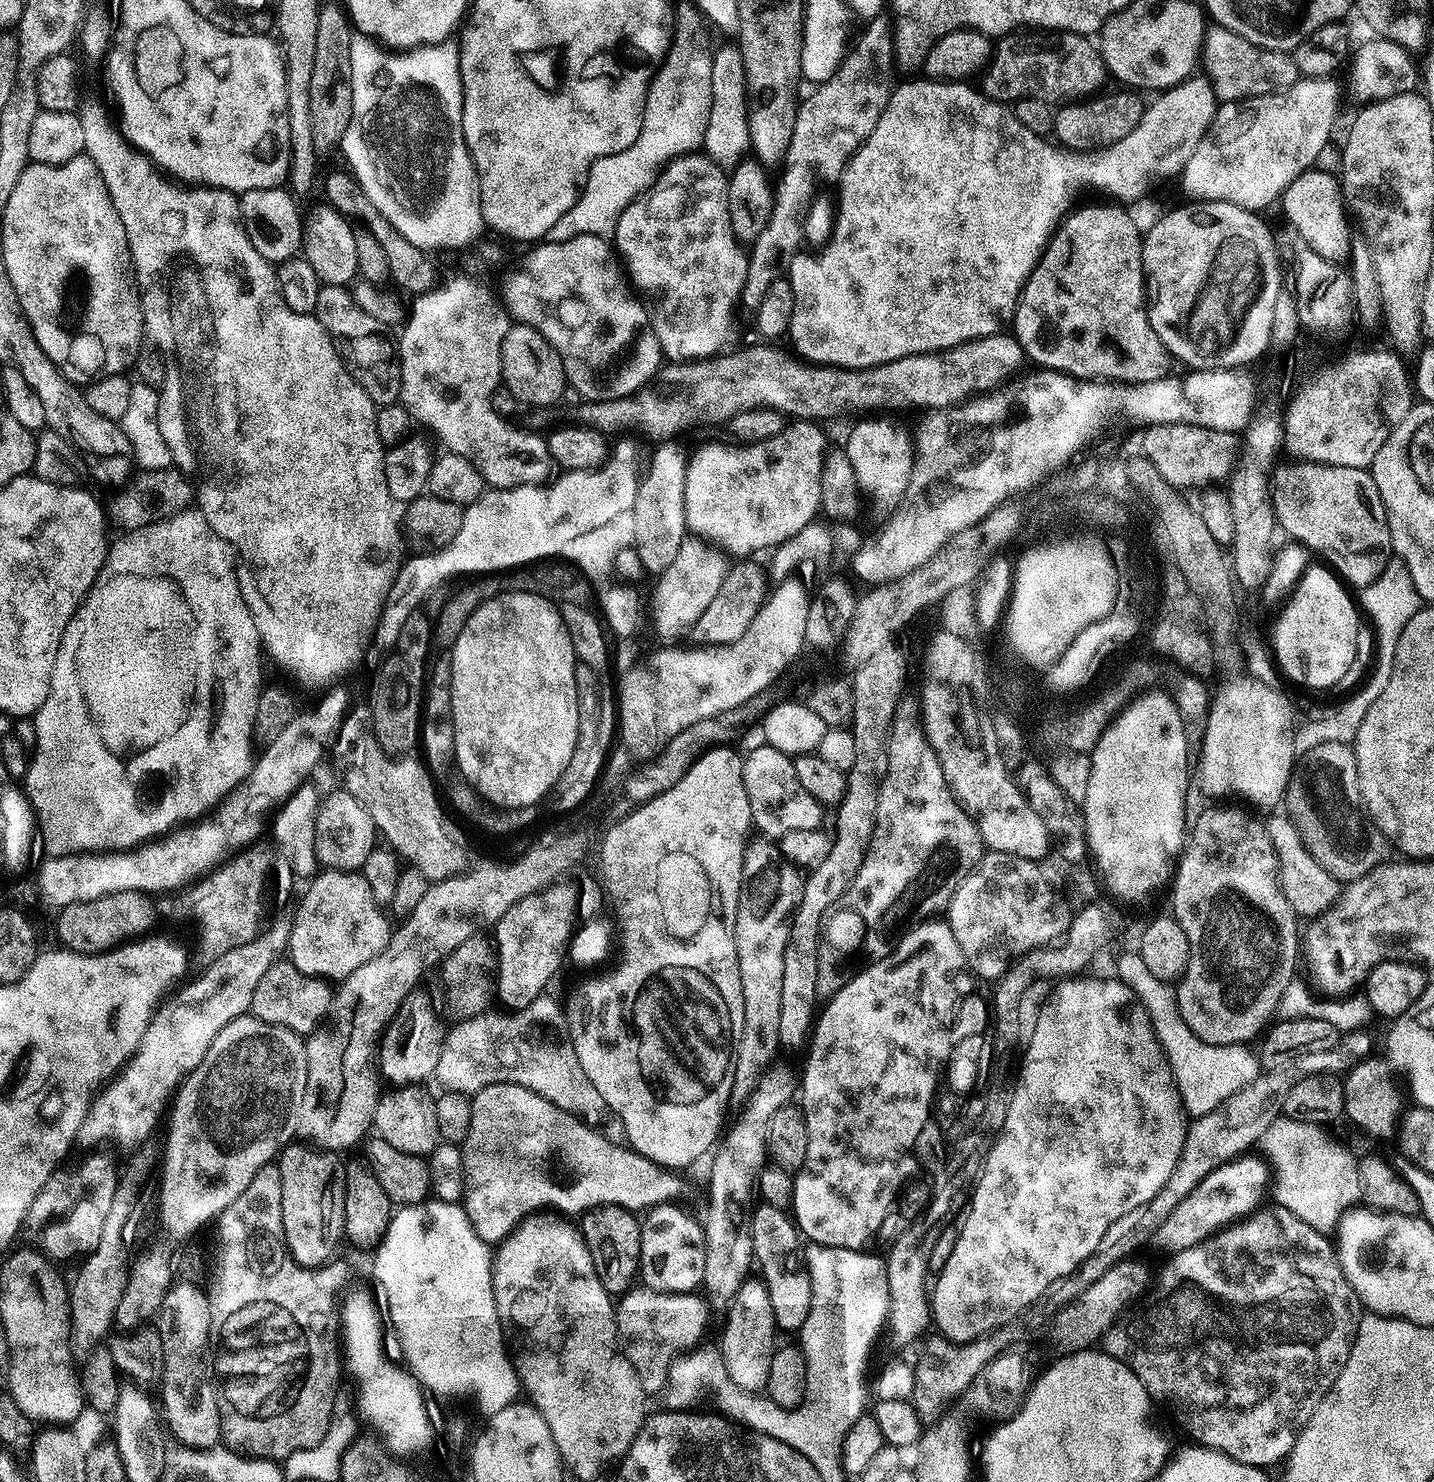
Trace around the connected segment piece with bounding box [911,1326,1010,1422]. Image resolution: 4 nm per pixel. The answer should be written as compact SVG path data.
M1004 1326L995 1328L992 1332L965 1344L956 1344L955 1341L939 1334L929 1335L924 1340L922 1358L918 1358L914 1365L914 1394L911 1399L921 1421L935 1421L944 1410L942 1408L947 1400L954 1396L959 1397L997 1354L1009 1351L1008 1330Z

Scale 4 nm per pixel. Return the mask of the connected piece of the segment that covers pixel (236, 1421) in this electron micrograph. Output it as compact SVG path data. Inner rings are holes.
M332 1352L324 1364L312 1360L308 1376L300 1372L292 1380L292 1396L270 1396L243 1399L216 1392L216 1406L220 1411L220 1435L231 1451L244 1458L283 1462L288 1455L316 1446L330 1426L336 1392L342 1388L342 1352Z

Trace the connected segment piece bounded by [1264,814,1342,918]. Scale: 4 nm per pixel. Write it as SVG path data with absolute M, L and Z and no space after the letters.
M1272 814L1264 820L1264 829L1274 846L1276 855L1276 871L1280 874L1282 894L1286 894L1286 902L1296 912L1297 917L1315 918L1325 912L1338 899L1342 891L1341 881L1335 880L1329 872L1322 870L1318 862L1314 862L1314 854L1306 850L1292 819L1286 814Z

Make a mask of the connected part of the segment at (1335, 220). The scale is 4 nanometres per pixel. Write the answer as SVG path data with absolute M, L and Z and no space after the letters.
M1309 170L1294 178L1294 182L1290 182L1284 192L1283 204L1285 218L1292 223L1292 228L1300 235L1302 243L1314 250L1314 254L1322 254L1322 258L1339 265L1343 265L1351 257L1354 233L1348 229L1350 216L1346 211L1341 181L1333 173Z

